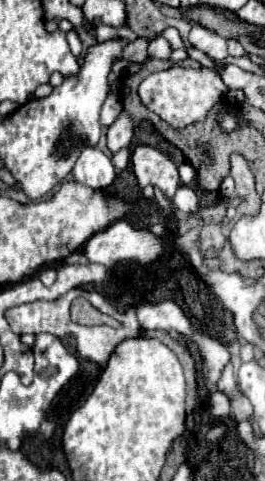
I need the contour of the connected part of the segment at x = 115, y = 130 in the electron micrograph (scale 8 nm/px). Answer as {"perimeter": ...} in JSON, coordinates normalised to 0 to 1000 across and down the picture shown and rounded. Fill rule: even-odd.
{"perimeter":[[[457,235],[442,252],[404,272],[404,306],[419,318],[442,318],[449,310],[479,306],[502,285],[502,252],[479,235]]]}

